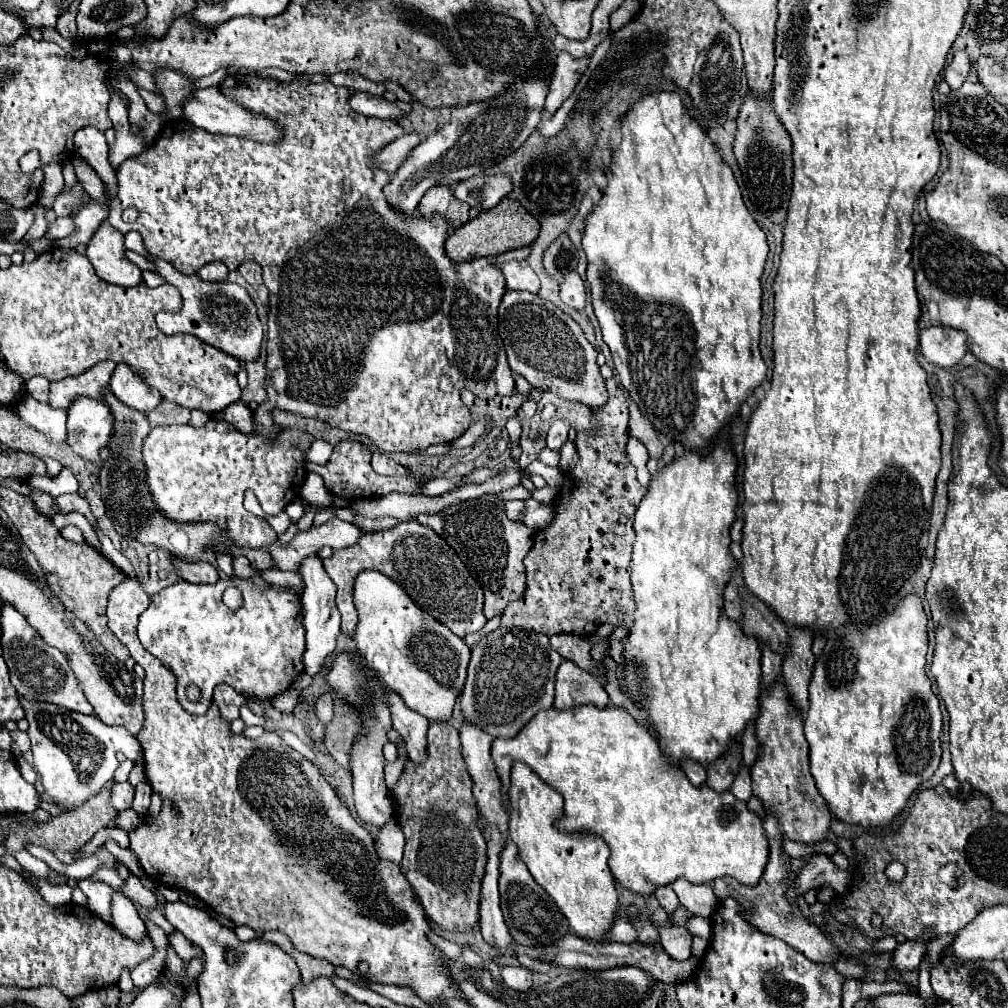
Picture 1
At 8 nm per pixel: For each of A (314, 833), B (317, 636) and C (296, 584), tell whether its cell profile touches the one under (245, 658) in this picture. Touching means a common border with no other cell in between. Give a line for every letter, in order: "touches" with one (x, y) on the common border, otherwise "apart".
A: touches (167, 665)
B: touches (304, 635)
C: touches (284, 590)

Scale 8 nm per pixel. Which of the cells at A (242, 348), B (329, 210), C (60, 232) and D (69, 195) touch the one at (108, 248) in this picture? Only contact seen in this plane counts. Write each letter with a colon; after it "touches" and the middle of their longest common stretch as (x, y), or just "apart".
A: touches (123, 242)
B: touches (114, 227)
C: apart
D: apart

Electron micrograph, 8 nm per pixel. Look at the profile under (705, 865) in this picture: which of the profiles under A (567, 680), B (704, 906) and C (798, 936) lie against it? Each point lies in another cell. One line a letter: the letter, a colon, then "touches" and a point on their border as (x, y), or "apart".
A: touches (577, 706)
B: touches (689, 882)
C: touches (764, 865)

